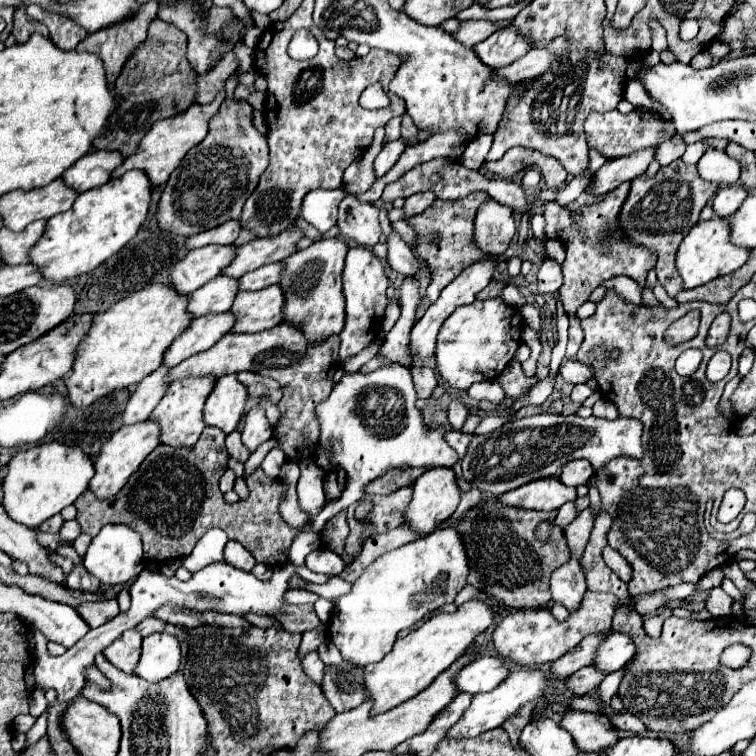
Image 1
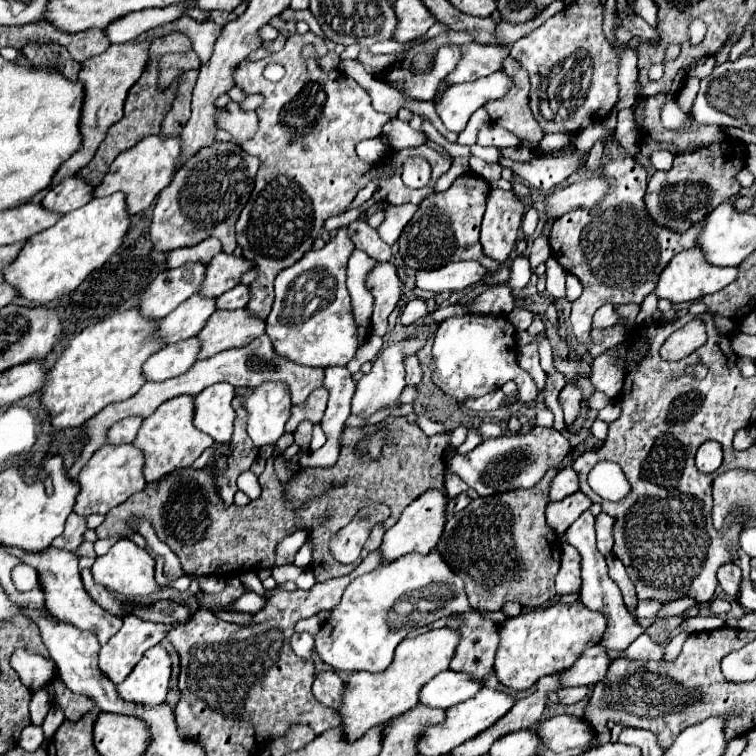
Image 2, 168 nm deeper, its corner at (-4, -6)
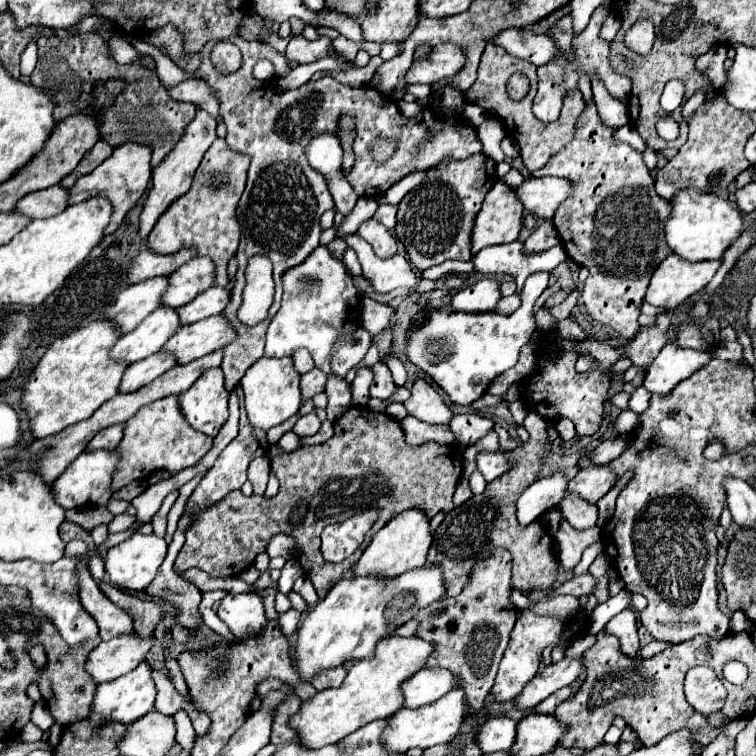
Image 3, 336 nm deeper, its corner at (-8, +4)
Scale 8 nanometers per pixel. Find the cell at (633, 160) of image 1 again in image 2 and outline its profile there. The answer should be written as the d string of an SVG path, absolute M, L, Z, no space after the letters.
M597 174L585 182L575 182L571 186L551 192L551 196L547 196L545 200L547 220L553 222L559 216L577 208L593 208L597 202L605 198L609 186L611 182L603 174Z

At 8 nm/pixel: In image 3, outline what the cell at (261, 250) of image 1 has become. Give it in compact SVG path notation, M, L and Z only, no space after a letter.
M193 258L169 274L169 286L161 296L161 306L179 308L199 292L211 288L213 280L213 262L209 258Z

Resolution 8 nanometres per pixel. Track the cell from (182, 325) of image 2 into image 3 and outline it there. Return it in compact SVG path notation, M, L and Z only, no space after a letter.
M157 308L133 332L117 340L117 344L109 352L109 358L115 362L125 362L125 364L139 362L159 352L161 346L177 332L177 328L179 324L177 324L175 310Z

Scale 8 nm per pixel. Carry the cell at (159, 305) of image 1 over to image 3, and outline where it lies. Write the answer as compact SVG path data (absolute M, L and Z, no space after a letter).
M95 320L49 346L27 378L21 396L21 408L29 416L33 438L53 436L63 428L89 418L103 402L119 392L119 382L127 364L113 364L113 360L109 360L109 350L117 338L117 330L107 324L107 320Z

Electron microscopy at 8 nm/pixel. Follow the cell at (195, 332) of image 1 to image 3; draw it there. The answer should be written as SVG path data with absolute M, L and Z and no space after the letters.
M157 352L145 360L139 360L137 364L127 366L127 370L121 378L121 384L119 384L119 394L127 394L133 390L139 390L141 386L147 386L149 382L153 382L157 376L165 374L175 364L177 362L173 360L173 356L169 356L165 352Z

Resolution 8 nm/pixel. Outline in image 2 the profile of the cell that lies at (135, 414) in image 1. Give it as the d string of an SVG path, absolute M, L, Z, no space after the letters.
M127 416L127 418L123 418L121 422L117 422L117 424L113 424L113 426L109 428L107 440L109 440L111 444L133 442L135 436L137 436L137 430L139 430L139 426L141 426L141 422L143 422L143 418L139 418L139 416Z

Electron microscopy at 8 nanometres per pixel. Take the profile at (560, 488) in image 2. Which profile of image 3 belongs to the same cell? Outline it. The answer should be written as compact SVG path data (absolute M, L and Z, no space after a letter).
M555 472L547 478L535 480L517 500L517 520L521 526L527 526L541 518L543 512L557 506L563 492L567 490L567 478L561 472Z

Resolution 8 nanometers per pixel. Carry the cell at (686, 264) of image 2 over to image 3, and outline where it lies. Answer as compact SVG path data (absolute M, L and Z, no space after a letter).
M667 256L655 270L647 286L645 302L659 306L667 312L673 312L689 296L701 292L715 272L719 270L721 260L705 262L685 262L677 256Z

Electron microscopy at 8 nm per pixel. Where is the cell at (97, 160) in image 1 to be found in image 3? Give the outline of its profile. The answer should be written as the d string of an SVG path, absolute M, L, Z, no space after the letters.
M53 186L47 190L37 190L33 194L23 196L17 206L13 208L13 212L19 212L21 216L27 216L31 220L37 218L51 218L59 212L65 210L65 188Z

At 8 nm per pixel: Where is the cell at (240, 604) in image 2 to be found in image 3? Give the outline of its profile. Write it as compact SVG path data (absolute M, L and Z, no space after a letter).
M135 532L111 548L105 558L105 572L113 586L123 590L145 590L157 574L167 552L167 542L155 534Z

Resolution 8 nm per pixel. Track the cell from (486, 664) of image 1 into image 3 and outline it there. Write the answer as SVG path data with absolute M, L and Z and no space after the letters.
M423 668L415 672L405 684L401 684L403 692L403 708L419 708L431 704L433 700L445 696L457 686L453 674L443 668Z

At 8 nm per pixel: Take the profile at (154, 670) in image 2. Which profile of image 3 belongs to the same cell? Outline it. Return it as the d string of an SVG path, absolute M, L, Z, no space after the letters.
M143 660L133 672L125 674L121 680L113 680L113 684L97 686L91 712L89 712L89 722L95 728L111 724L111 722L131 724L133 720L139 720L147 712L153 710L153 700L155 700L155 688L153 688L153 678L151 678L151 666Z

